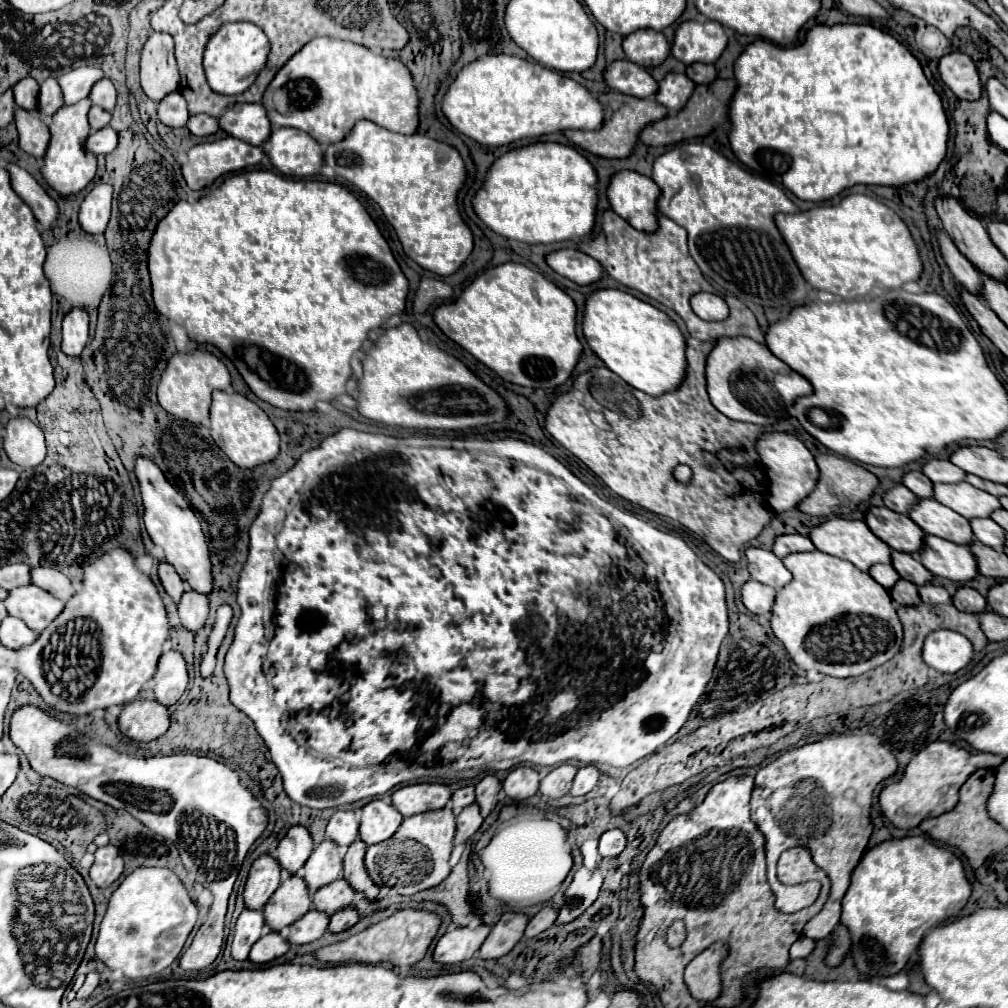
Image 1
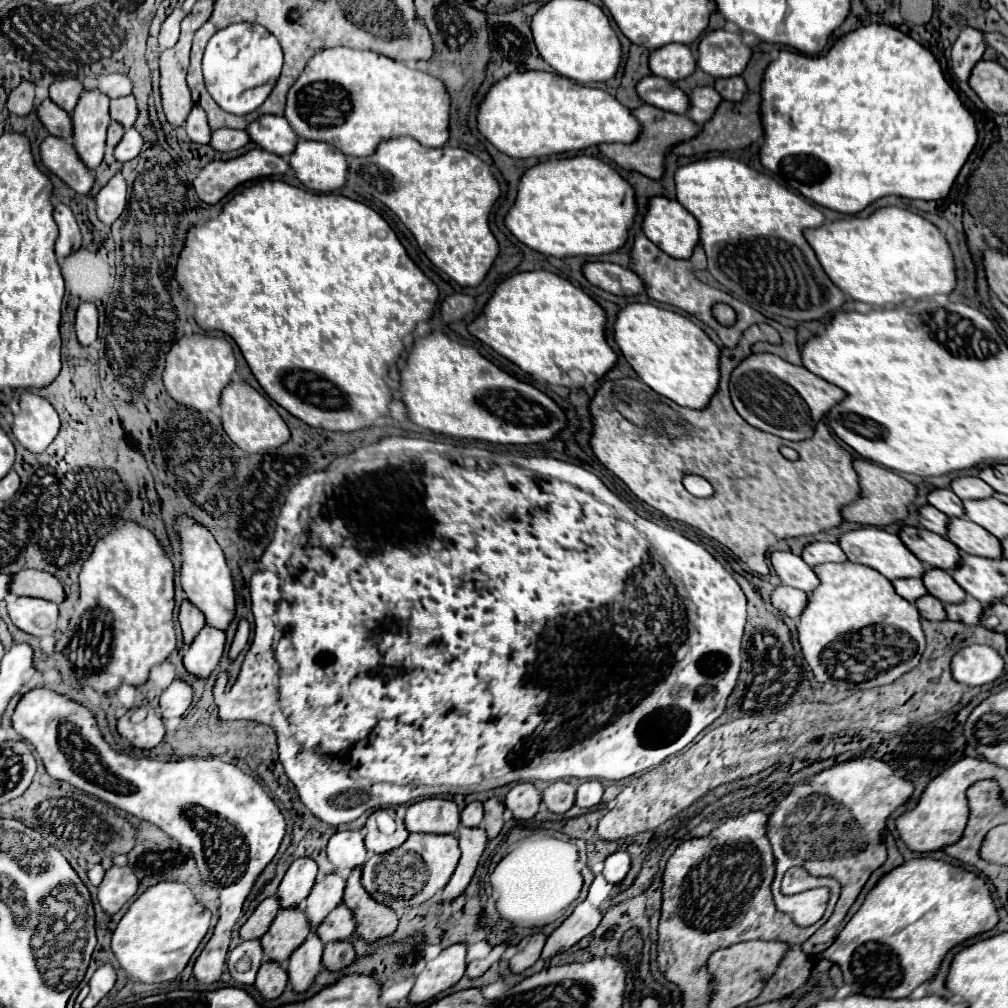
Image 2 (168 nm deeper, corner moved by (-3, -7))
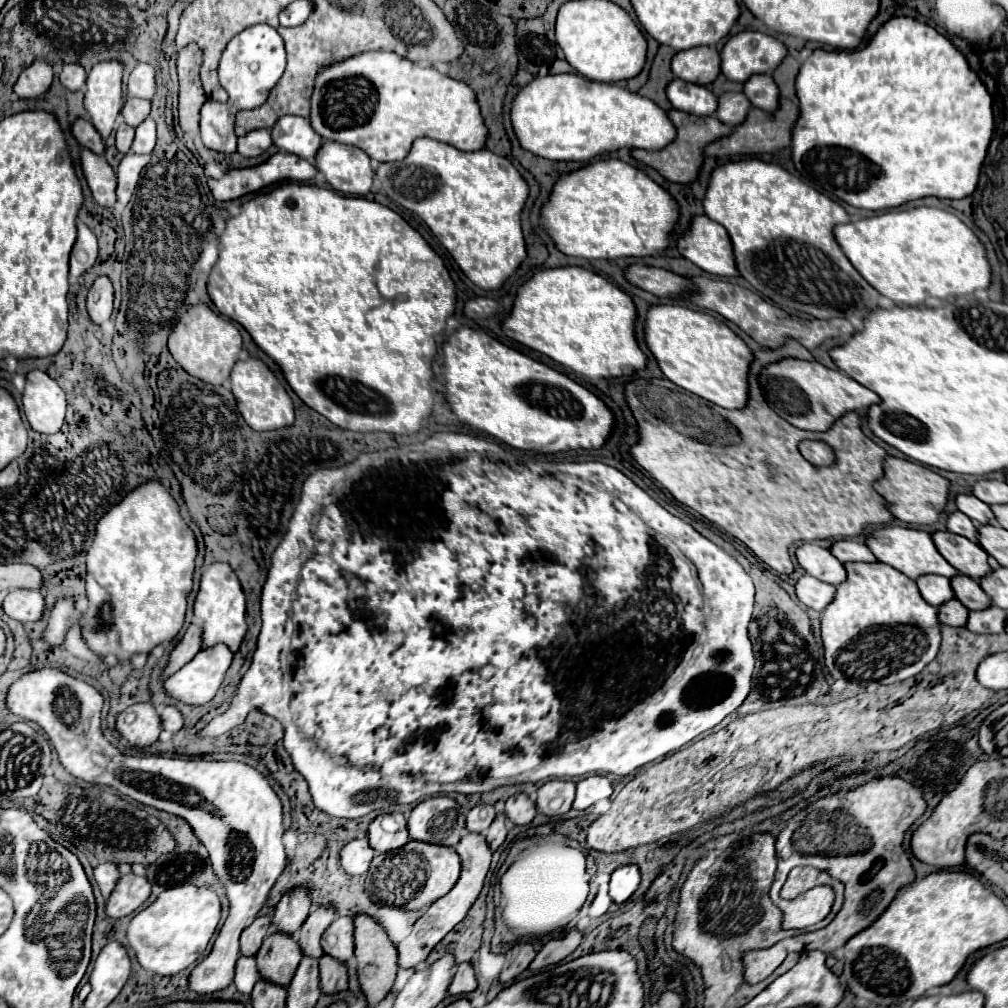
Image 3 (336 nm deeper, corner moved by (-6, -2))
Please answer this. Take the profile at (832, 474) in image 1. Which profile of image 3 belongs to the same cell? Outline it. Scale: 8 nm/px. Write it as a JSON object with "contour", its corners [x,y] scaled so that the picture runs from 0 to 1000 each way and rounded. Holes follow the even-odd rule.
{"contour":[[[879,453],[877,467],[877,473],[867,477],[867,485],[883,499],[885,511],[893,517],[907,521],[927,521],[940,499],[942,477],[925,467],[923,463],[893,453]]]}

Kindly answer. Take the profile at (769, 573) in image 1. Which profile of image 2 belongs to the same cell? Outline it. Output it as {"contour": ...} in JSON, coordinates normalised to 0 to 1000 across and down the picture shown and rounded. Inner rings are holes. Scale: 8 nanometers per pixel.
{"contour":[[[765,548],[763,556],[777,581],[793,583],[797,587],[805,587],[811,583],[813,575],[807,563],[797,560],[795,552],[789,552],[785,548]]]}

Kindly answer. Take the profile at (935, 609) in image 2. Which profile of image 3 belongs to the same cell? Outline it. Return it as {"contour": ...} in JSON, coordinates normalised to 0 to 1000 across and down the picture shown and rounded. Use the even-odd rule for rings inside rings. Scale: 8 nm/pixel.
{"contour":[[[942,594],[933,604],[933,618],[942,622],[958,622],[958,610],[962,608],[960,602],[950,598],[950,594]]]}

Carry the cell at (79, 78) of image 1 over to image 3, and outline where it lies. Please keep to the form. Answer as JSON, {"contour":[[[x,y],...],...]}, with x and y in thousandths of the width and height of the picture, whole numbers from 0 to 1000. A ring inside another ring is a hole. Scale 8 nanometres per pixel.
{"contour":[[[137,63],[137,66],[131,70],[129,78],[127,78],[127,92],[131,96],[139,96],[139,98],[151,98],[153,96],[153,76],[155,76],[155,68],[147,63]]]}

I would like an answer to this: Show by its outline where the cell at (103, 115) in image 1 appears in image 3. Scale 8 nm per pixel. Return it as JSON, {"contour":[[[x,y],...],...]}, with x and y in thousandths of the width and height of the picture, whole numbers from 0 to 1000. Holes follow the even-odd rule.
{"contour":[[[119,122],[117,130],[115,130],[115,146],[117,146],[117,150],[127,152],[129,146],[131,146],[131,140],[133,140],[133,126],[129,126],[125,122]]]}

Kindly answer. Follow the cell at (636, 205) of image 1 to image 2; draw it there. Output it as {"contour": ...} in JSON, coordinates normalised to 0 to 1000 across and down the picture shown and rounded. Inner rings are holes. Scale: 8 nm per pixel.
{"contour":[[[648,194],[642,200],[642,210],[638,214],[636,226],[640,234],[650,240],[658,250],[662,250],[668,256],[684,256],[688,250],[688,244],[693,240],[693,222],[691,218],[672,200],[658,194]]]}

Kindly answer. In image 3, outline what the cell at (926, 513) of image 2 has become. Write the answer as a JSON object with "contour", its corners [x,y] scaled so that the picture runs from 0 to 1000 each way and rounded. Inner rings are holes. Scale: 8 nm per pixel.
{"contour":[[[948,507],[948,509],[944,509],[940,513],[940,527],[944,527],[948,531],[954,531],[954,533],[964,535],[964,537],[970,539],[970,523],[968,523],[968,519],[962,513],[954,511],[952,507]]]}

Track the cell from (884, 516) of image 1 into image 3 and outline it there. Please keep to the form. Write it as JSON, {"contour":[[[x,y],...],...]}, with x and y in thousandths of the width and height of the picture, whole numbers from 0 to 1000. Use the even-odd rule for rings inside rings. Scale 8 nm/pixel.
{"contour":[[[929,527],[929,529],[925,529],[925,533],[927,533],[931,547],[954,570],[960,570],[970,576],[984,566],[984,563],[980,559],[980,549],[970,539],[956,535],[952,531],[946,531],[942,527],[937,527],[937,529]]]}

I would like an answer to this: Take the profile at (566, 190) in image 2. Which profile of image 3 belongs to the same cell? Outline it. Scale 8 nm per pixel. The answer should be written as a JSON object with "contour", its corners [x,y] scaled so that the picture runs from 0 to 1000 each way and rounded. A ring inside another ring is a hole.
{"contour":[[[595,158],[569,172],[558,174],[538,207],[538,221],[552,245],[575,257],[647,255],[663,247],[675,219],[675,203],[639,170],[613,160]]]}

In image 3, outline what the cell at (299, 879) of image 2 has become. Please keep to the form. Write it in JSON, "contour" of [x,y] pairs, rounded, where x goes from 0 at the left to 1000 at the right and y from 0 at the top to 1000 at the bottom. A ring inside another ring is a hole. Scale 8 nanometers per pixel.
{"contour":[[[296,880],[280,890],[280,894],[276,896],[276,900],[272,904],[270,918],[274,920],[276,926],[292,928],[296,924],[296,920],[304,914],[308,900],[310,900],[310,894],[308,894],[306,884]]]}

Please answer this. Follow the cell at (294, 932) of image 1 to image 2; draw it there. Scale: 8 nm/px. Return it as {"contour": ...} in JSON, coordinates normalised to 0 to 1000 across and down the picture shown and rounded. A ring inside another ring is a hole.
{"contour":[[[305,929],[305,933],[293,940],[293,944],[287,948],[285,954],[285,964],[287,964],[287,974],[291,982],[301,984],[307,980],[309,972],[314,968],[318,962],[318,948],[320,948],[320,935],[316,929]]]}

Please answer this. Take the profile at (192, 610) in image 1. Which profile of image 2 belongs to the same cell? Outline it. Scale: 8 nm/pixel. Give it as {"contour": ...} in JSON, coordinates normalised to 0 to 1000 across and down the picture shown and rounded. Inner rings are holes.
{"contour":[[[203,619],[197,631],[193,631],[191,639],[188,639],[188,643],[184,645],[182,653],[184,663],[197,673],[205,673],[213,665],[221,649],[221,641],[223,641],[223,627]]]}

